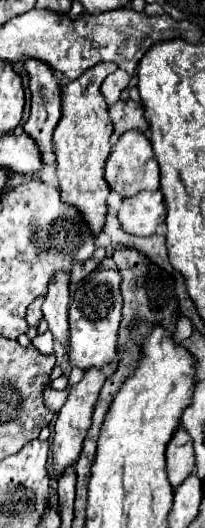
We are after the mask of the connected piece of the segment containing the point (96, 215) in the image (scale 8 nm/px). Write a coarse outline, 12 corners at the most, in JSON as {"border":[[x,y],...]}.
{"border":[[99,62],[61,82],[53,134],[61,198],[103,230],[113,124]]}

